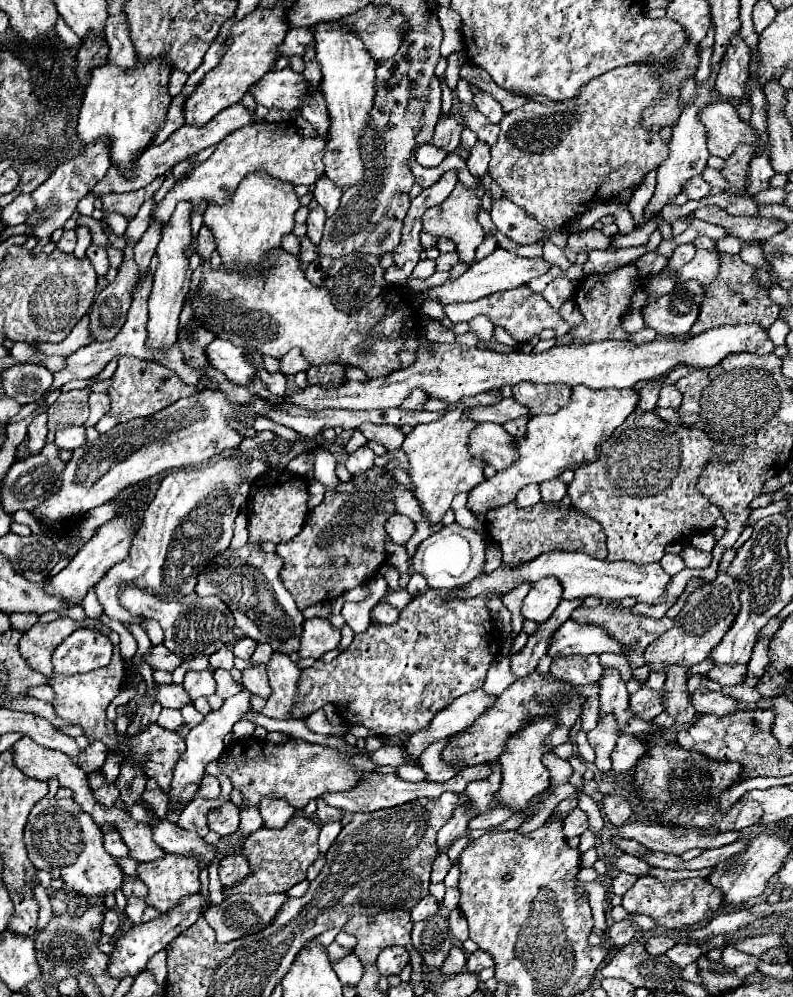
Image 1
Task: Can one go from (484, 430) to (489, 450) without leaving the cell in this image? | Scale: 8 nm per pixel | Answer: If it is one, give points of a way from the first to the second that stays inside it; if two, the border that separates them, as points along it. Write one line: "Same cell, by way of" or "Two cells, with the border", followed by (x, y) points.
Same cell, by way of (489, 440)

